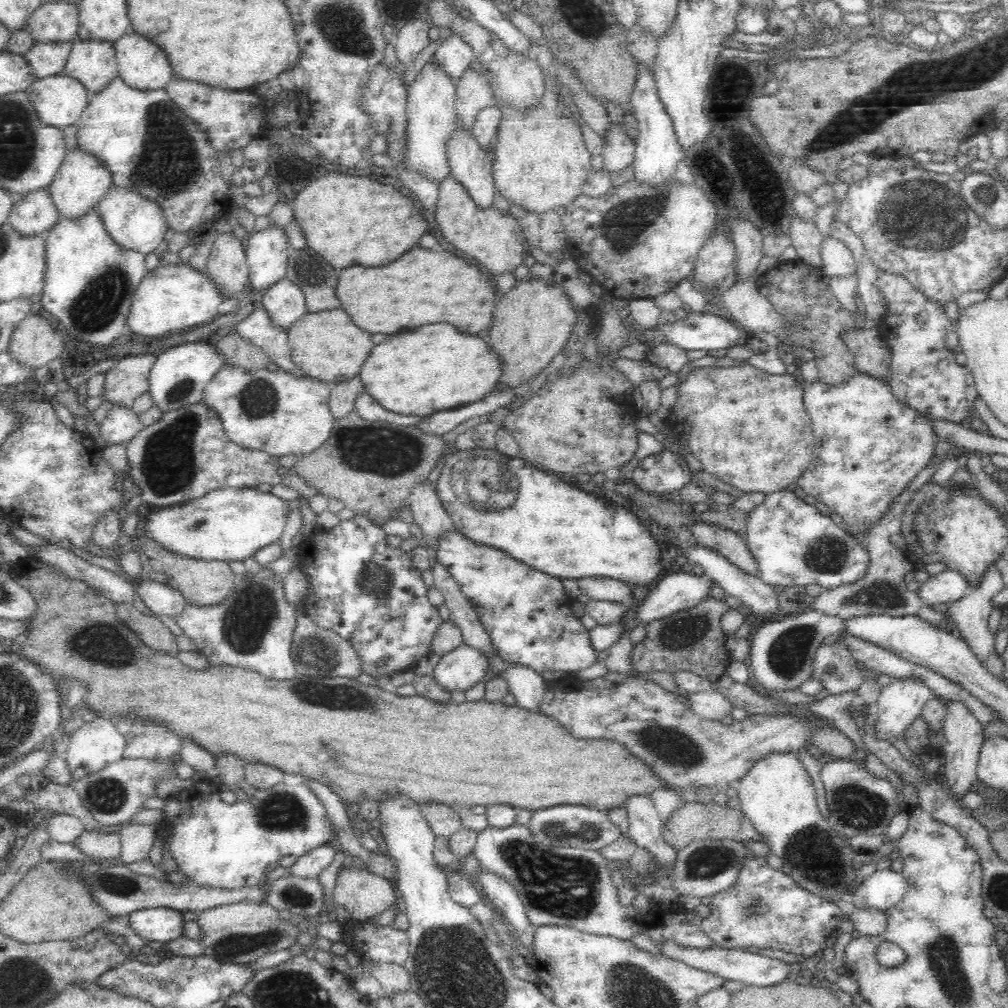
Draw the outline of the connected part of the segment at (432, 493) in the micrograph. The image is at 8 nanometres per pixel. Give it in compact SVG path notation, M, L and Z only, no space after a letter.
M426 480L411 490L409 505L414 516L414 529L424 539L440 538L444 532L454 529L450 515L446 513L436 492L437 481Z

